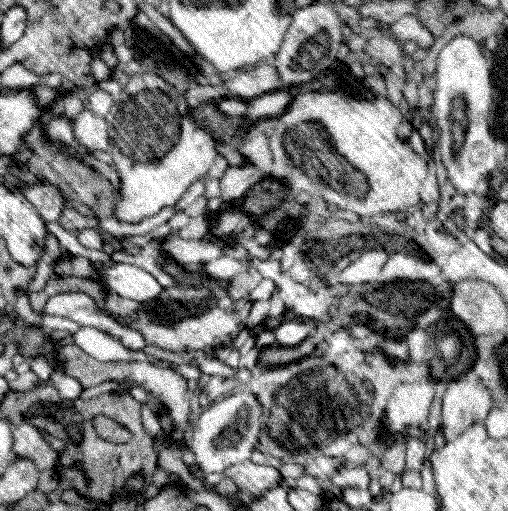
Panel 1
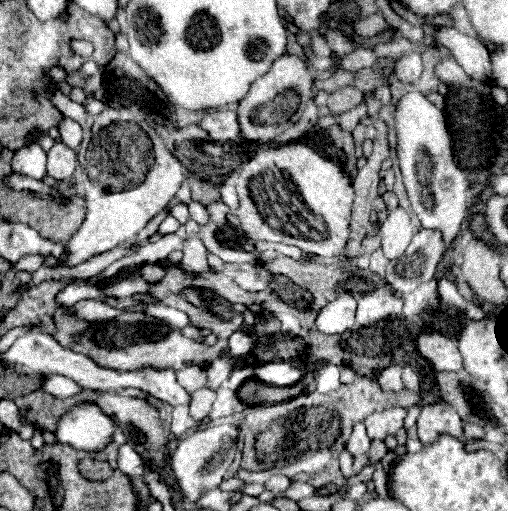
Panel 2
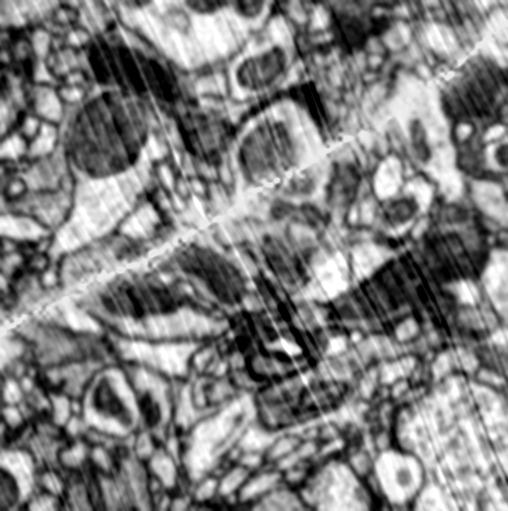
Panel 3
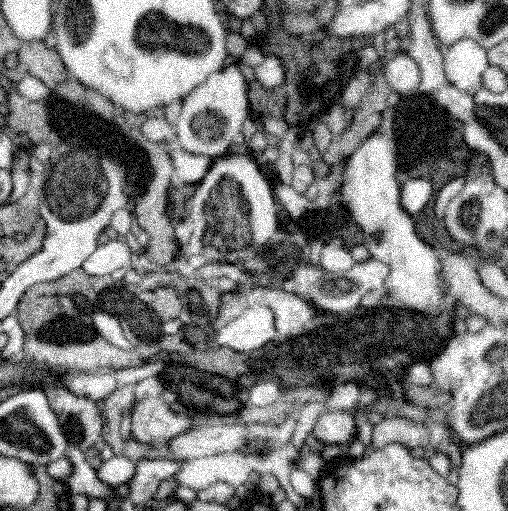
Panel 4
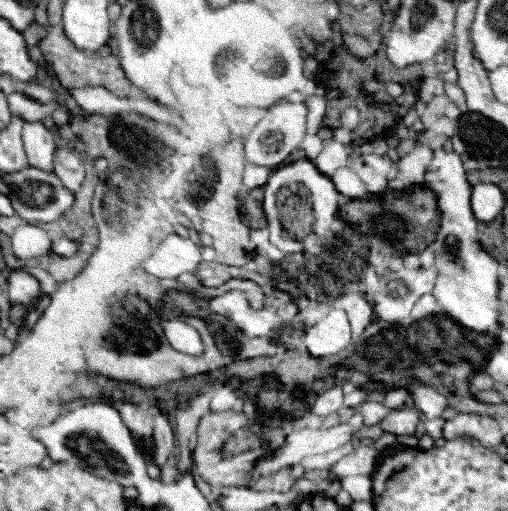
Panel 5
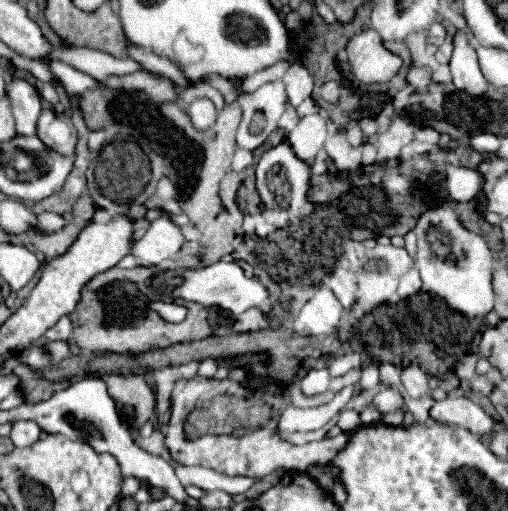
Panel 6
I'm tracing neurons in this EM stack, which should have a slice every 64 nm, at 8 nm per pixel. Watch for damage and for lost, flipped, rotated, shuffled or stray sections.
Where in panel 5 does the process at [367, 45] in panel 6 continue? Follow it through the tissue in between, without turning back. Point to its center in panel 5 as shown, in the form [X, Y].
[393, 90]

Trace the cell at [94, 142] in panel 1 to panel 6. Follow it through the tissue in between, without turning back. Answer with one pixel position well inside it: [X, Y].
[57, 132]

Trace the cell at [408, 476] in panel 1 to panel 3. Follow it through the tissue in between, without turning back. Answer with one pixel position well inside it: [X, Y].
[385, 410]

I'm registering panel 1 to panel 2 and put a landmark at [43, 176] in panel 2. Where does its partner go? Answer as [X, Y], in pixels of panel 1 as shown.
[69, 142]

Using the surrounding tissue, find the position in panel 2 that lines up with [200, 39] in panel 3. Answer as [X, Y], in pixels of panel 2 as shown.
[203, 79]

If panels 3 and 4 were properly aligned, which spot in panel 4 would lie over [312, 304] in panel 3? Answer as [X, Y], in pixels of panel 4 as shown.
[233, 349]

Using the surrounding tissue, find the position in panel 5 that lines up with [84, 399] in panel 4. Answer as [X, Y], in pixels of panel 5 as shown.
[156, 420]

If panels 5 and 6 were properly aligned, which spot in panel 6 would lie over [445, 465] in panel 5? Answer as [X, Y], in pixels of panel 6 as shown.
[426, 452]

